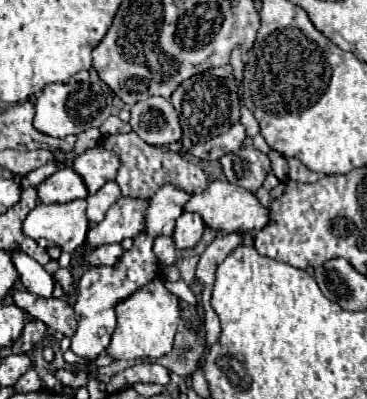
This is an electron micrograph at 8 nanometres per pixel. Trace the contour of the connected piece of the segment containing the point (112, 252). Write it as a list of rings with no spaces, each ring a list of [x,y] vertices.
[[[103,245],[93,251],[85,251],[81,257],[81,263],[87,259],[91,265],[117,265],[121,259],[123,247],[121,245]]]

